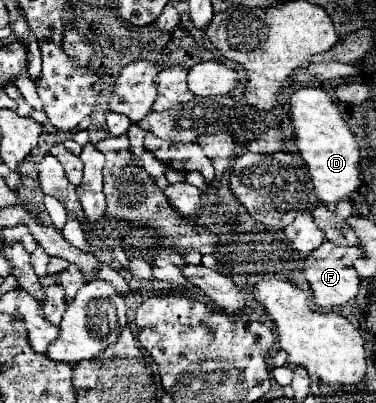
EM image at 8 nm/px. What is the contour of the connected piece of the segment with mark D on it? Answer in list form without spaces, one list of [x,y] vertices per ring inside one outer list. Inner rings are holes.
[[[302,87],[290,97],[290,119],[294,123],[294,139],[298,143],[298,153],[304,159],[308,175],[314,183],[316,197],[334,209],[340,199],[348,199],[354,189],[358,189],[360,165],[358,165],[358,145],[356,137],[342,119],[338,105],[330,101],[320,87]]]

